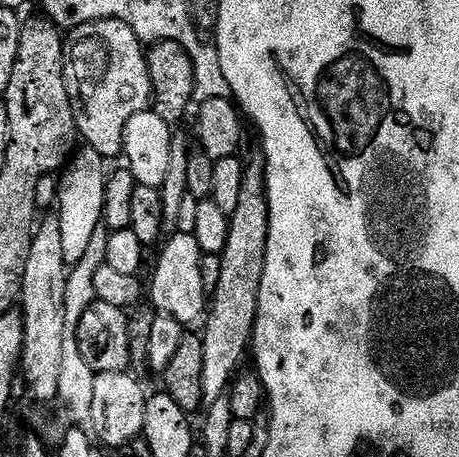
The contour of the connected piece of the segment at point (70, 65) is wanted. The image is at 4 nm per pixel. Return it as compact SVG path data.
M117 19L71 28L70 39L64 56L64 80L76 114L79 138L106 161L112 161L115 155L124 154L124 134L130 119L149 110L152 101L145 44L130 25Z

